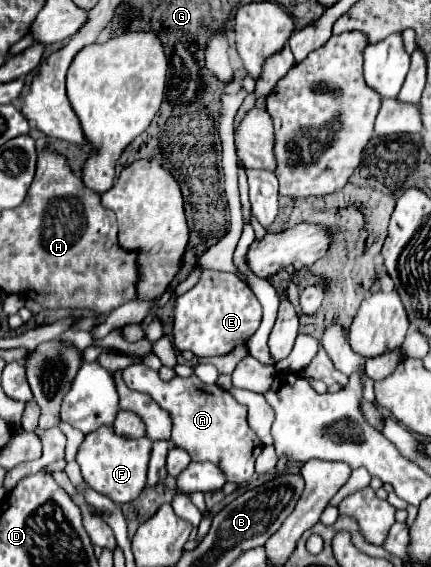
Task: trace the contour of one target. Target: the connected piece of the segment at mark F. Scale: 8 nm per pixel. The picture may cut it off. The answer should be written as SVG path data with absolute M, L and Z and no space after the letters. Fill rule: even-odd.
M102 426L102 430L96 430L94 434L86 436L86 440L78 450L76 462L80 464L84 482L120 506L136 500L144 490L150 450L152 450L152 442L146 442L146 438L140 440L122 438L114 434L112 426Z

